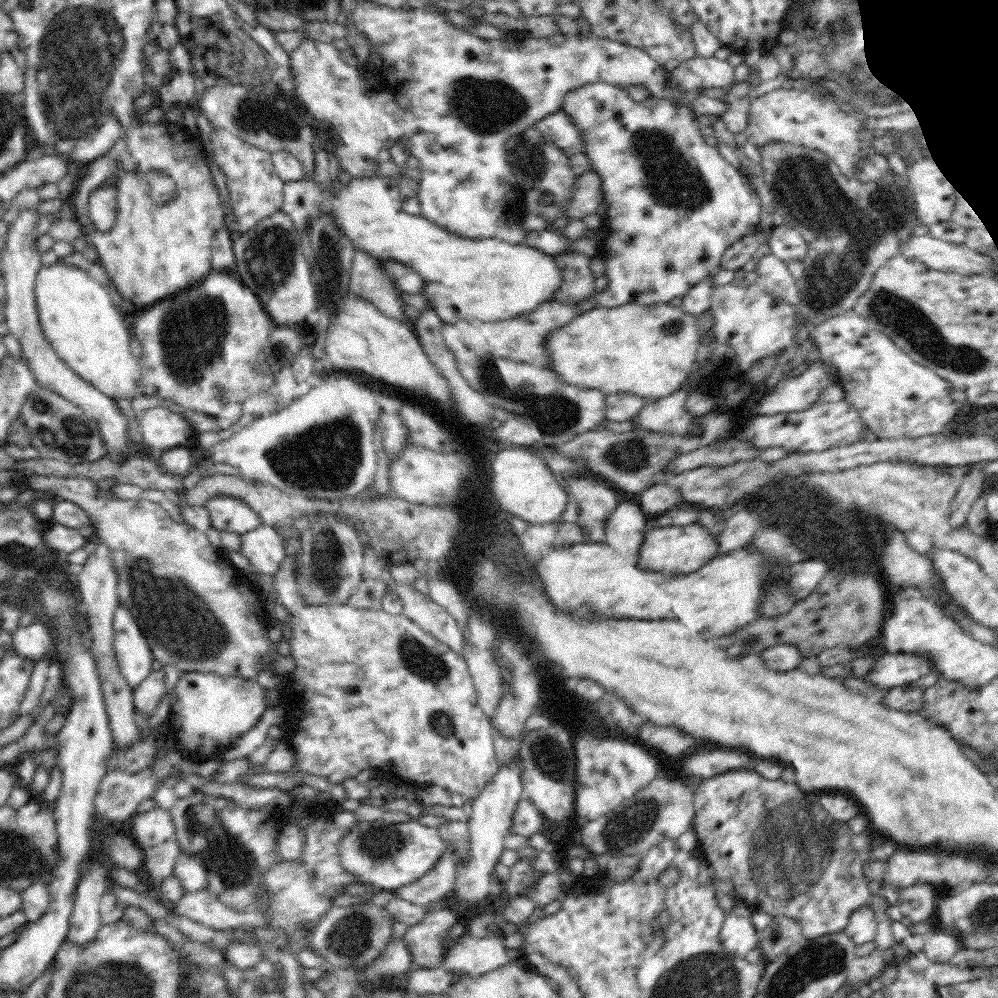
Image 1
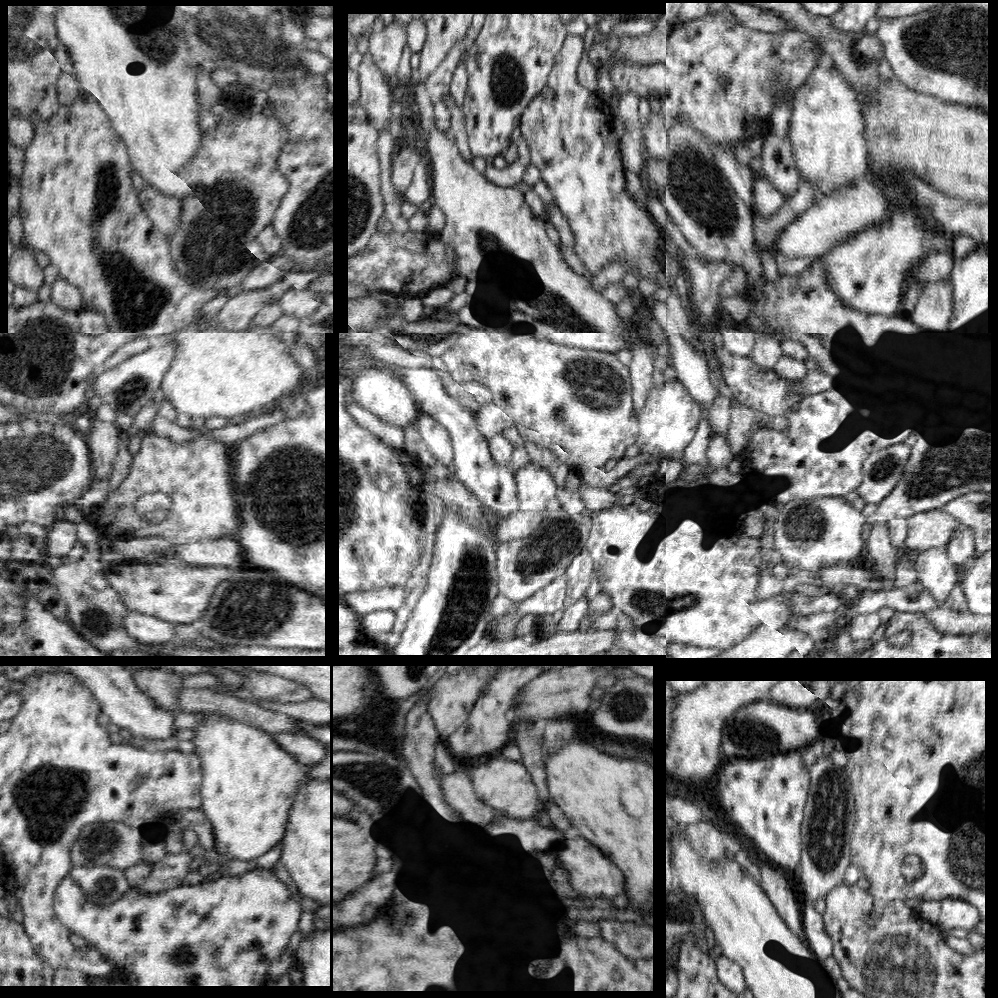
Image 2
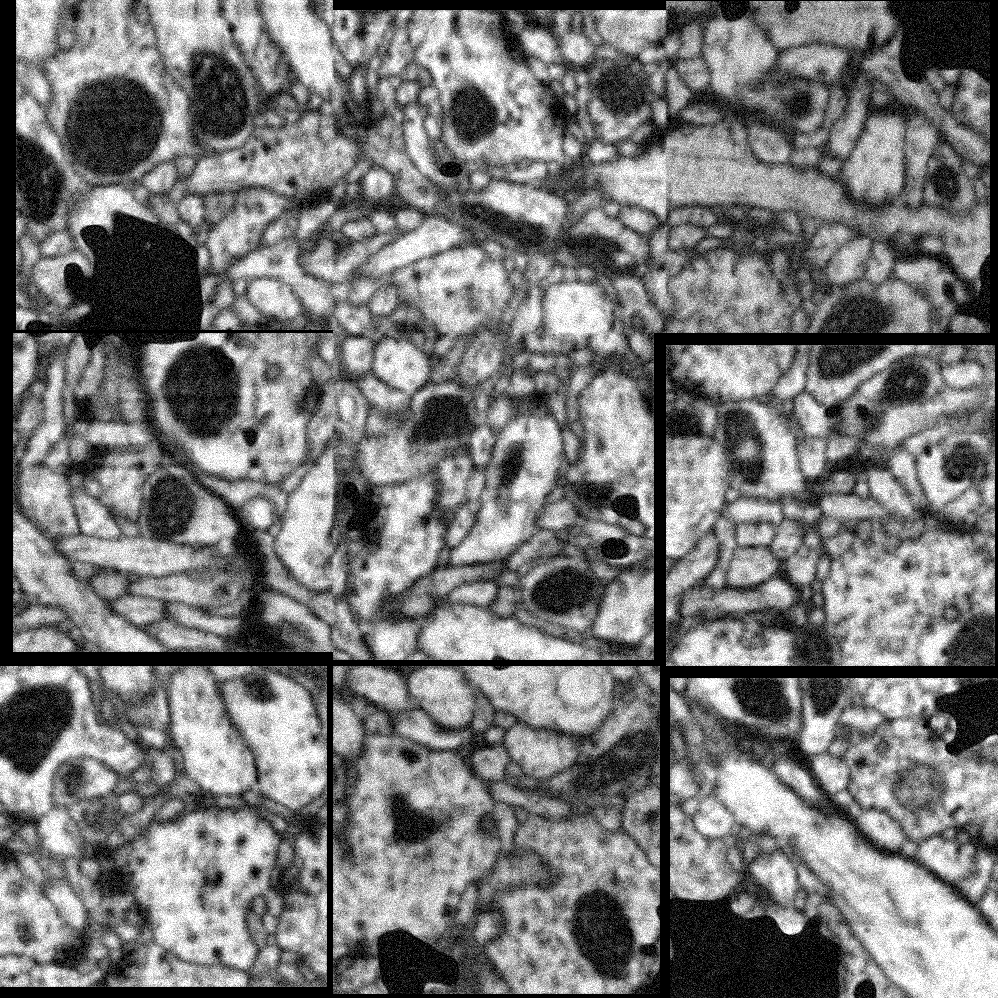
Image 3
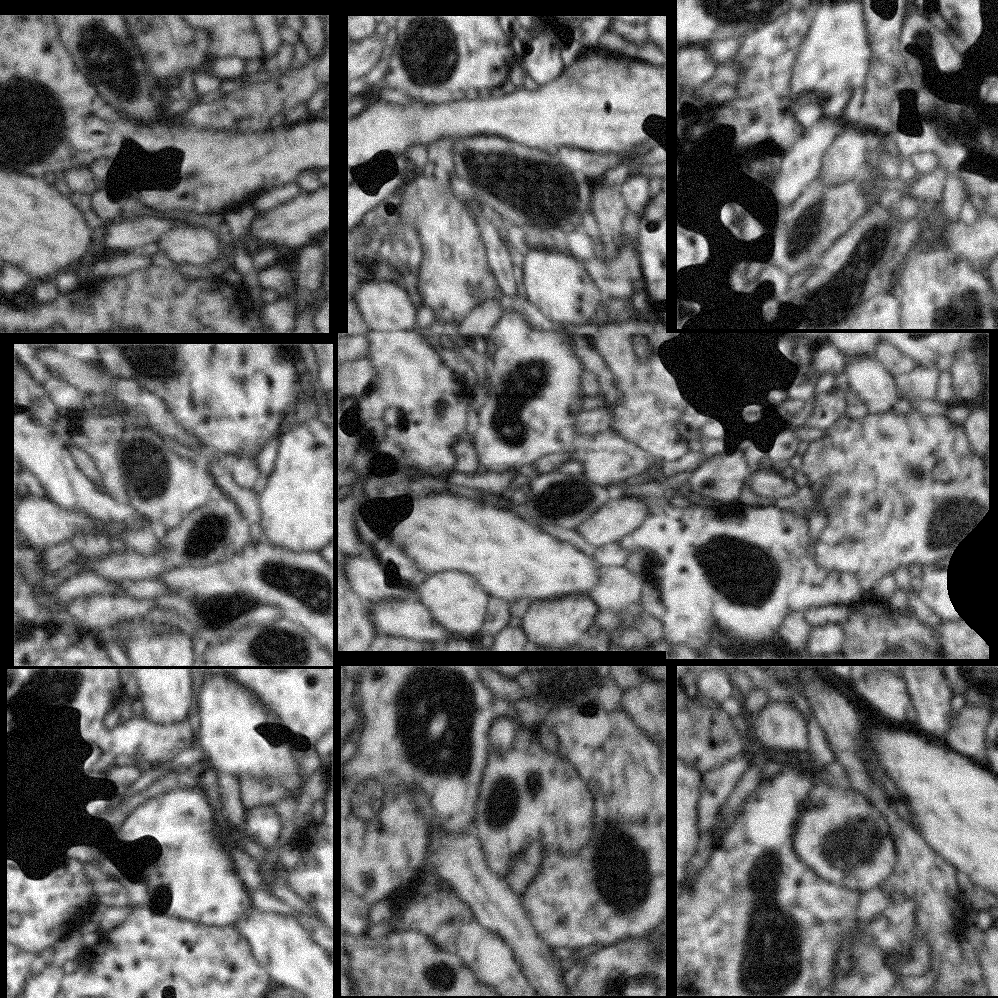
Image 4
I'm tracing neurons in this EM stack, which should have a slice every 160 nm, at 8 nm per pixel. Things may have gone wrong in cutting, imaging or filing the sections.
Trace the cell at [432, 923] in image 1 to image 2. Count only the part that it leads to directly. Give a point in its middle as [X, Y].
[931, 529]

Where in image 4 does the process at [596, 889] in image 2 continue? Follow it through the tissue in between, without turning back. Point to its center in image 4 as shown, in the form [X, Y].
[561, 622]

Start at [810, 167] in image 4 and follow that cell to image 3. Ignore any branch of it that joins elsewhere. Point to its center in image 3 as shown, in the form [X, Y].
[849, 264]

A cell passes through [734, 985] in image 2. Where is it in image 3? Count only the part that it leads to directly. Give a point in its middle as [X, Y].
[712, 820]

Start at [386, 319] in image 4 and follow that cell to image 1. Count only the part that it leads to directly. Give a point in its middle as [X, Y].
[263, 548]

